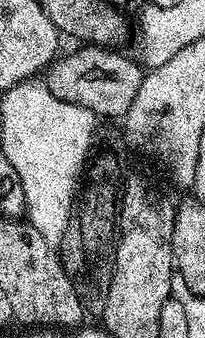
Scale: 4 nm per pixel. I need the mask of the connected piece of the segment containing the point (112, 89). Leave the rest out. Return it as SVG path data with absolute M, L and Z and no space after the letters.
M85 45L58 58L48 70L45 86L53 96L63 101L77 99L97 111L116 113L119 118L126 115L139 91L145 74L144 68L134 59L131 60L113 49L97 45Z

